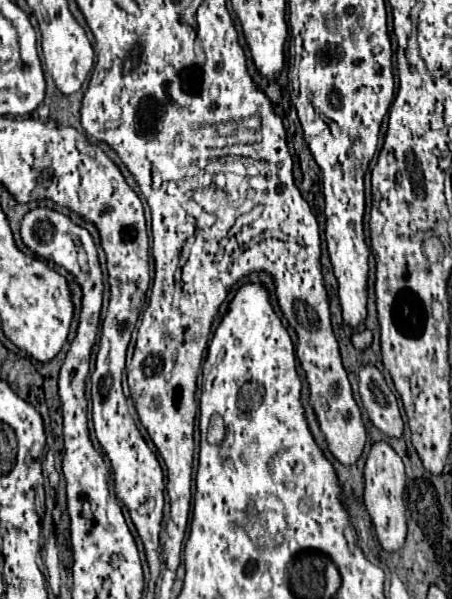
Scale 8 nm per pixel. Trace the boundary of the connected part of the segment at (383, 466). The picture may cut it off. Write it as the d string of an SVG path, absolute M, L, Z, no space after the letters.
M375 442L369 450L365 468L365 490L363 490L363 502L371 516L373 528L377 532L377 542L387 552L397 552L405 544L405 502L403 502L403 490L405 490L405 468L399 454L387 444L387 442Z

